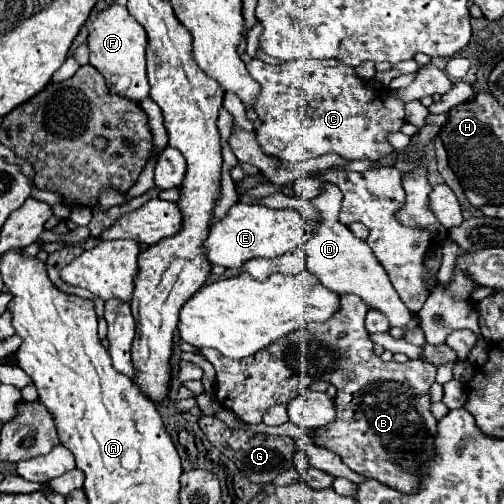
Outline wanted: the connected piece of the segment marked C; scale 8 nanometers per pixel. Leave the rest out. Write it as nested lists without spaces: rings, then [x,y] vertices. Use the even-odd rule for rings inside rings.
[[[251,59],[247,69],[261,85],[259,103],[255,105],[261,121],[257,129],[259,147],[267,155],[287,163],[301,163],[329,153],[349,161],[379,161],[383,155],[395,151],[387,137],[403,127],[403,107],[409,101],[435,93],[443,95],[451,89],[449,77],[433,65],[422,66],[417,71],[417,79],[399,91],[369,87],[353,67],[343,65],[339,59],[281,65],[267,65],[259,59]]]

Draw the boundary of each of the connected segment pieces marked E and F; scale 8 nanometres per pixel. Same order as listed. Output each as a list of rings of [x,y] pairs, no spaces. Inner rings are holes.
[[[237,201],[227,217],[223,221],[219,221],[211,231],[209,237],[205,239],[205,255],[209,259],[209,263],[213,265],[223,265],[223,267],[241,267],[245,261],[249,259],[275,259],[287,251],[295,251],[297,245],[303,241],[303,225],[297,225],[295,221],[299,221],[295,215],[283,215],[283,213],[297,213],[293,209],[269,209],[265,205],[249,205],[249,203],[241,203]]]
[[[111,5],[107,7],[103,13],[97,15],[97,21],[89,23],[89,63],[97,67],[97,71],[105,77],[105,83],[109,87],[111,93],[133,101],[133,103],[141,103],[143,99],[149,97],[149,81],[147,81],[147,59],[145,59],[145,51],[147,51],[147,35],[145,29],[139,21],[135,21],[129,13],[127,7],[121,5]]]

